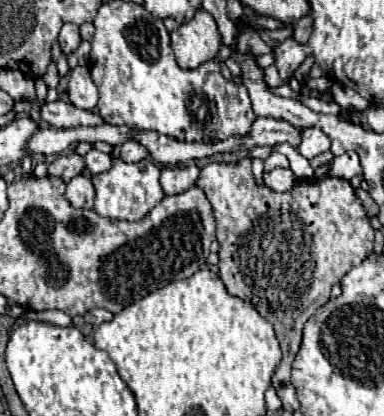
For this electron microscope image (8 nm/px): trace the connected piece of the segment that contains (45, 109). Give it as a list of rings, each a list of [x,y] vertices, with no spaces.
[[[36,99],[32,101],[42,119],[48,121],[52,127],[60,127],[60,129],[68,129],[68,127],[78,127],[78,125],[84,125],[84,127],[94,127],[94,125],[102,125],[104,121],[100,119],[100,115],[94,115],[90,111],[82,111],[82,109],[76,109],[72,103],[64,103],[60,99],[56,101],[44,101],[44,103],[38,103]]]

